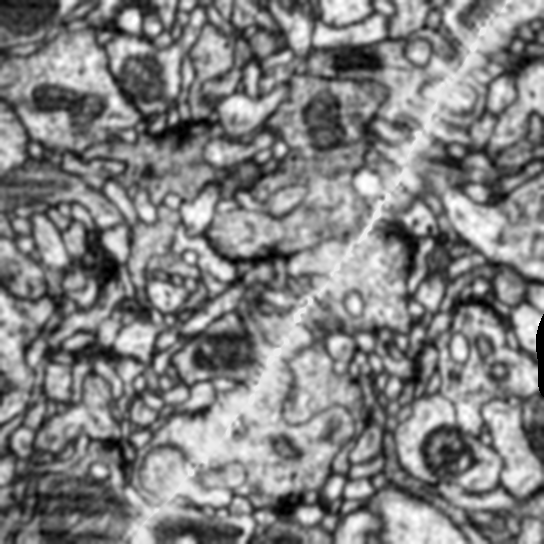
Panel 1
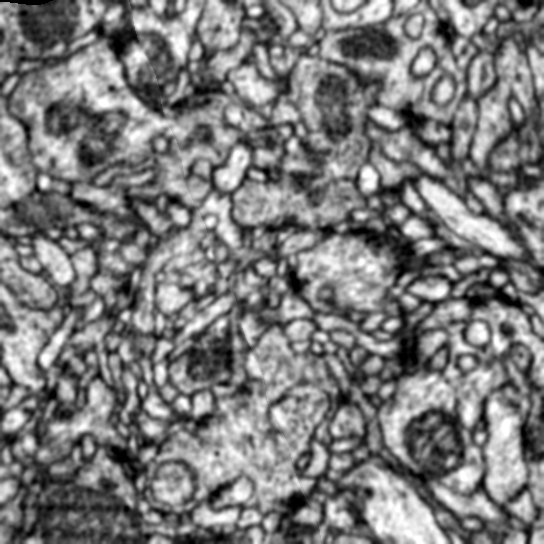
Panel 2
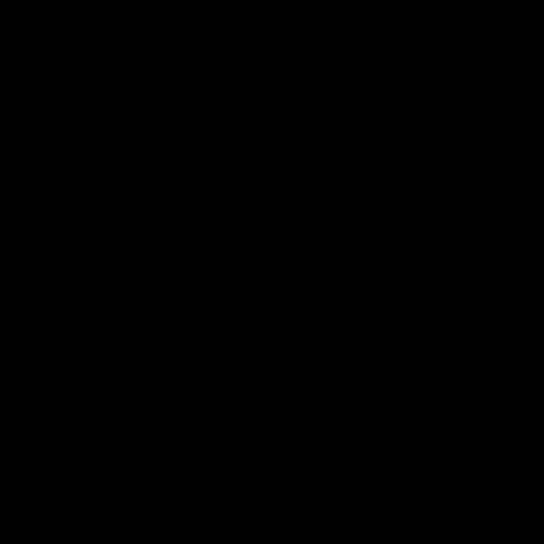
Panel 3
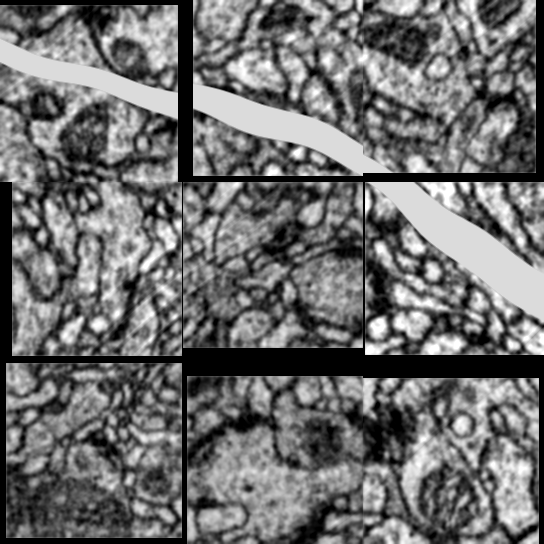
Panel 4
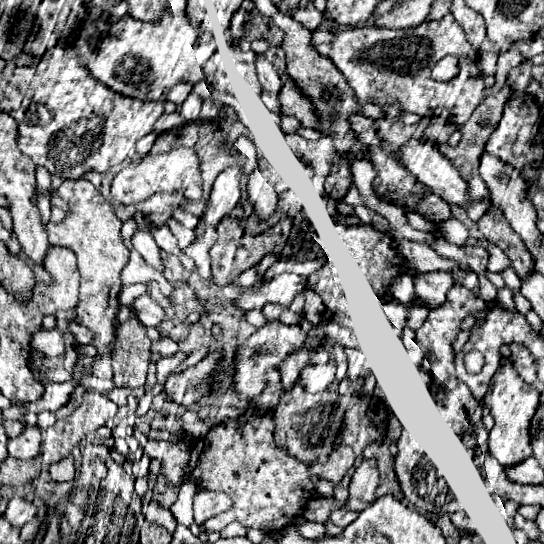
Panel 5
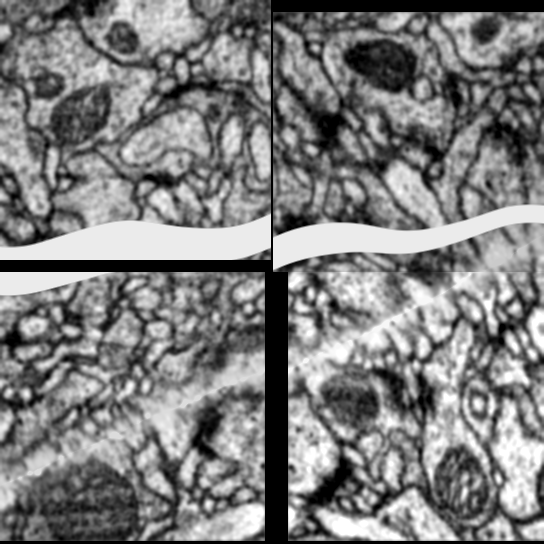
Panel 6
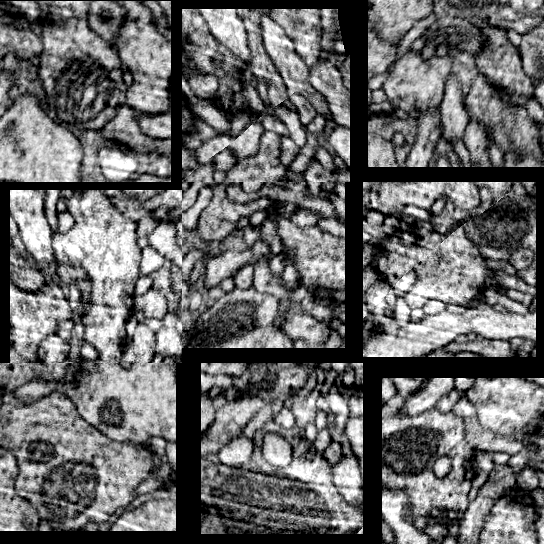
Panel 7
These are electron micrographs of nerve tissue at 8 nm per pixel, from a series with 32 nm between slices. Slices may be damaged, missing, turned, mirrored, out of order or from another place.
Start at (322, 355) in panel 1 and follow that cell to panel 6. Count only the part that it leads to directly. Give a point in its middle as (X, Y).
(345, 401)

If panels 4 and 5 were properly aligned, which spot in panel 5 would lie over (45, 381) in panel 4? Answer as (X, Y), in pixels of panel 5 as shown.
(48, 388)

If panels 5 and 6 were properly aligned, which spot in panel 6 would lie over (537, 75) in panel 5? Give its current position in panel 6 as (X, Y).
(510, 106)

